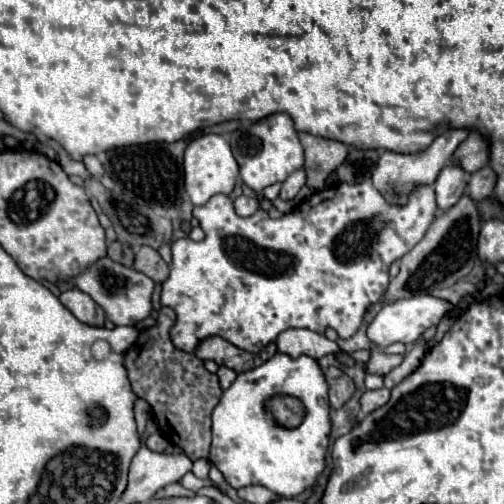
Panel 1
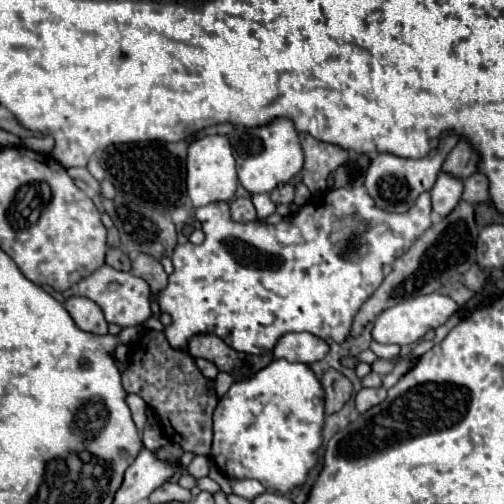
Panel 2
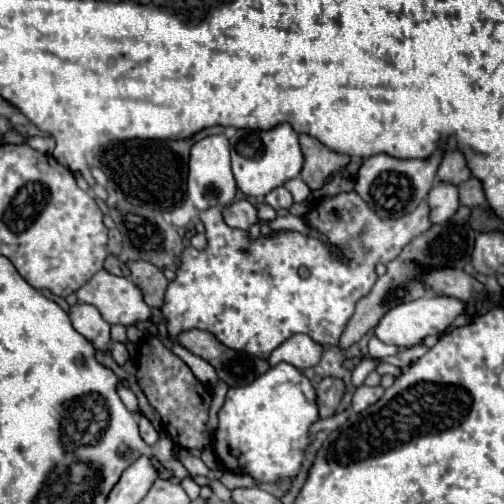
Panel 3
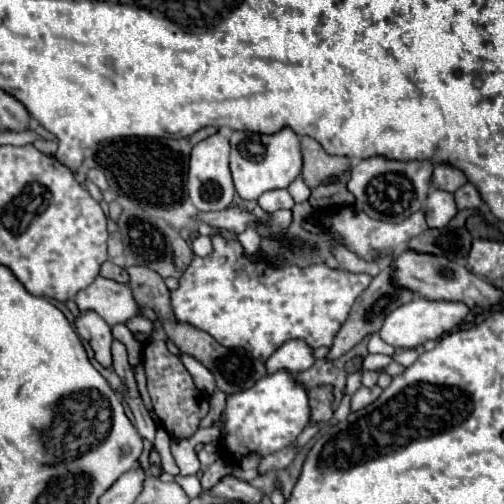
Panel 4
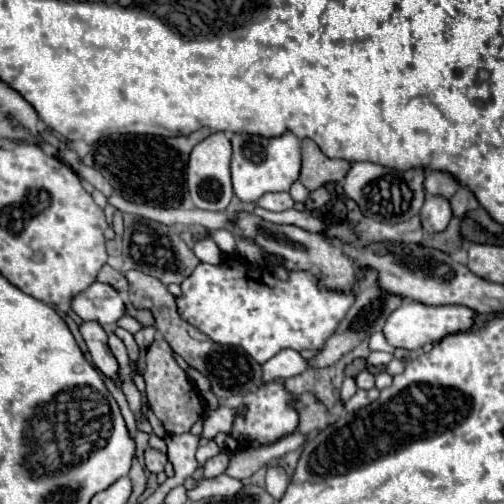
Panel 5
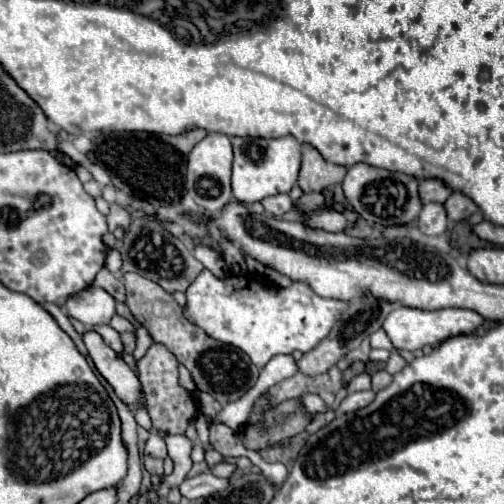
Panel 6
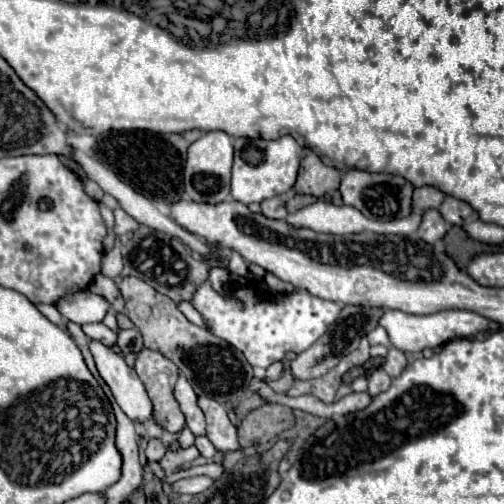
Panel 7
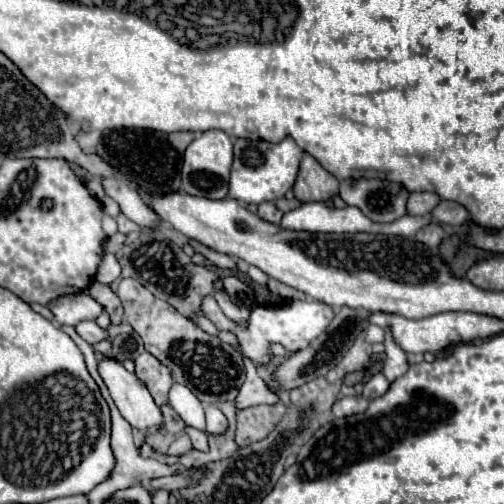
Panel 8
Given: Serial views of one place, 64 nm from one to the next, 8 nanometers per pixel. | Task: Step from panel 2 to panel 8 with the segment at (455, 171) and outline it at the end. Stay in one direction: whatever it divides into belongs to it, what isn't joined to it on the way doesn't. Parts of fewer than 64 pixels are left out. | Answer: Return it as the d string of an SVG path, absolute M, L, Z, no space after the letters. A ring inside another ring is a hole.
M412 192L406 204L406 212L410 216L428 216L438 202L440 198L432 192Z

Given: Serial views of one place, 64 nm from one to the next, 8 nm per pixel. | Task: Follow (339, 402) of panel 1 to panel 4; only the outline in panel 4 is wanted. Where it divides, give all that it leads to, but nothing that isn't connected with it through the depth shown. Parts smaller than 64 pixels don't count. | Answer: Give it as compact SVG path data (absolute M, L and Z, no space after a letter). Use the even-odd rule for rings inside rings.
M318 386L308 390L308 404L310 404L310 424L328 424L330 422L330 402L332 392L330 386Z

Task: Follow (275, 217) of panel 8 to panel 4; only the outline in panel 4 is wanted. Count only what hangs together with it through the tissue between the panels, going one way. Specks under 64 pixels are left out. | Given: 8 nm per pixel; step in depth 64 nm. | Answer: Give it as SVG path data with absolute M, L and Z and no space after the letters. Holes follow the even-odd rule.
M270 190L270 192L266 192L258 198L258 204L266 212L276 212L276 210L282 210L282 208L292 208L294 200L288 194L288 190Z

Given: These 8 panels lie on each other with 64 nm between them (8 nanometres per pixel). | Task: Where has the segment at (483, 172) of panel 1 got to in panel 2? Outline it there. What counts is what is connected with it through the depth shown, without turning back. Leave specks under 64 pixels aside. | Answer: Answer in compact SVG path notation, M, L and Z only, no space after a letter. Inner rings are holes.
M476 172L476 174L472 174L472 176L468 176L464 180L462 200L470 202L470 204L478 204L478 202L486 202L488 200L488 180L486 180L484 174Z

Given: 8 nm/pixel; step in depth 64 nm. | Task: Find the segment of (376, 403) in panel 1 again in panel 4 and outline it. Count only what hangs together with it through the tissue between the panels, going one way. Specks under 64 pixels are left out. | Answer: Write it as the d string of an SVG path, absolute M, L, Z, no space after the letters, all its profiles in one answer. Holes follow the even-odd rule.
M374 386L374 388L360 388L354 396L352 396L352 412L360 410L360 408L366 408L368 404L372 404L378 396L380 396L380 386Z

